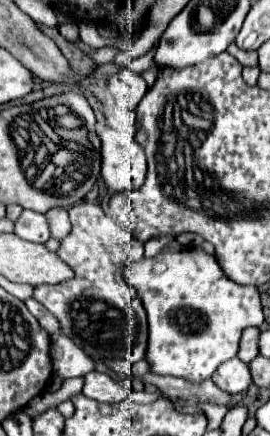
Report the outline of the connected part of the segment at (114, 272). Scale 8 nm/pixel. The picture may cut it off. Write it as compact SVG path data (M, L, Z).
M82 201L80 205L74 205L70 209L70 221L72 221L72 233L62 239L62 245L58 249L58 257L68 263L74 269L74 279L64 281L60 285L42 285L34 289L34 299L42 303L58 321L62 331L80 347L86 355L98 359L128 359L132 363L142 361L146 357L146 339L148 339L148 323L146 323L146 311L142 307L142 301L132 285L124 281L124 269L132 261L144 257L144 243L134 241L134 237L122 229L112 217L108 217L100 205Z

